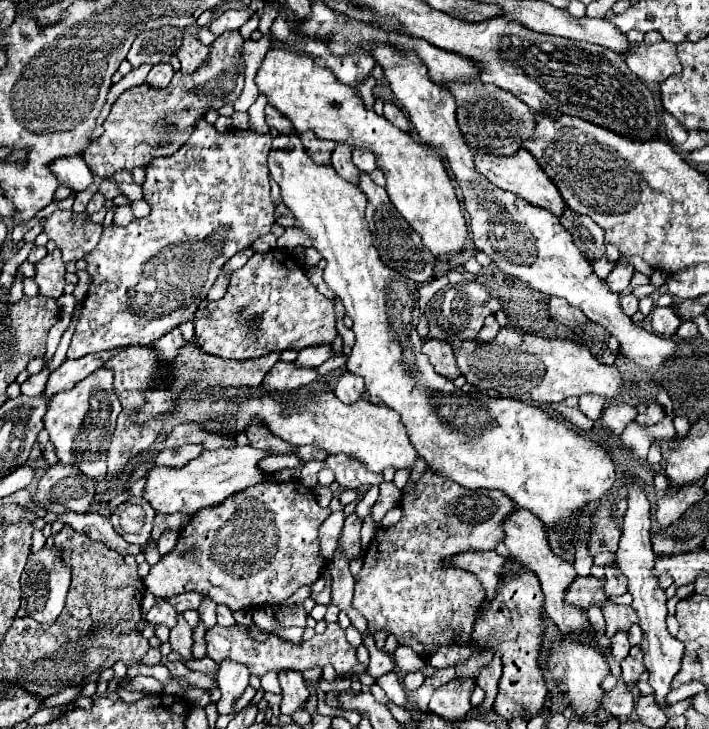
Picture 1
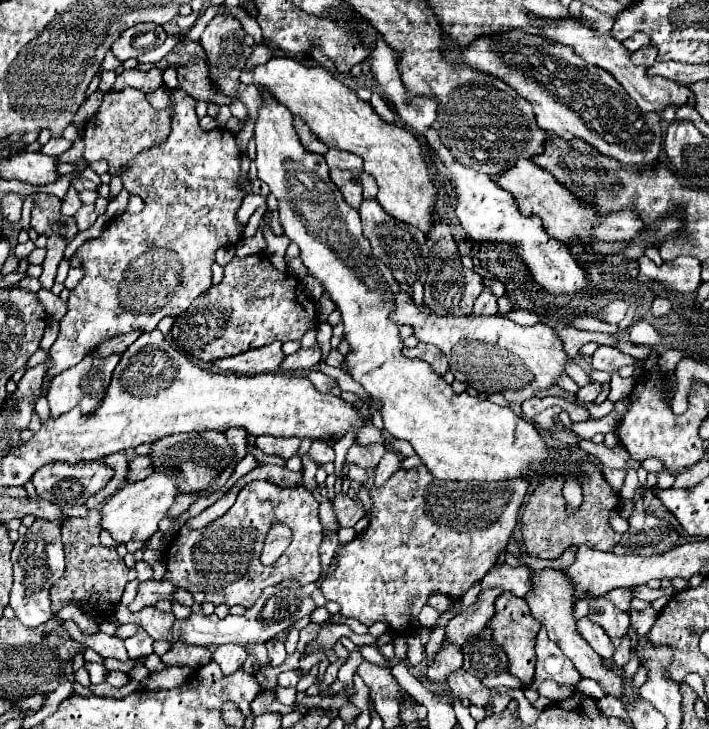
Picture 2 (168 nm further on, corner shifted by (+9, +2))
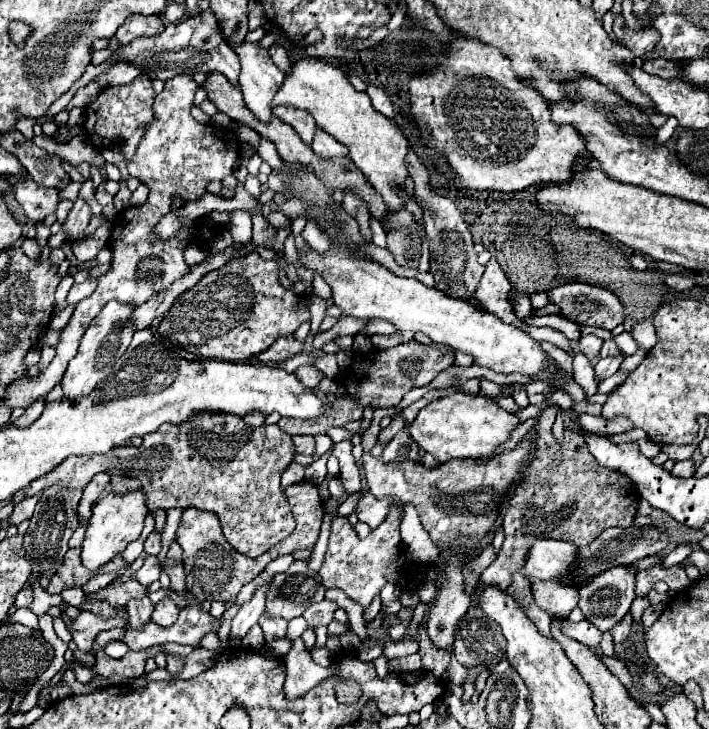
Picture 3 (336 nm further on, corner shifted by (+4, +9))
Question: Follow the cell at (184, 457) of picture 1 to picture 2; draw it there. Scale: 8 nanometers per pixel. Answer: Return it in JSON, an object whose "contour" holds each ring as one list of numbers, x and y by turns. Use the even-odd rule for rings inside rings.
{"contour":[[139,455,139,457,135,457,133,461,129,461,125,481,127,481,127,483,135,483,135,481,141,481,141,479,149,477,151,473,153,473,151,457,149,457,149,455]]}

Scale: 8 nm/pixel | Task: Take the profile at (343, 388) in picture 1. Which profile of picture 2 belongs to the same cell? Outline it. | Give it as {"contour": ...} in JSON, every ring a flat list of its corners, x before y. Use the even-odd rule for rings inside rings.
{"contour":[[315,369,307,373,307,379,313,383,313,387,315,387,319,393,329,393,329,389,335,385,335,379,331,379,331,377,323,375,321,371,315,371]]}

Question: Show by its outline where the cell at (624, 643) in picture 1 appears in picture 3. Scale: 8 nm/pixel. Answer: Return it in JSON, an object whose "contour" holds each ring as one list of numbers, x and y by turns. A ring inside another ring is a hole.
{"contour":[[582,620,582,622,564,622,562,626,562,632,586,646,590,646,592,650,598,650,600,648,600,642,602,642,602,632,594,626,594,624,588,624,588,620]]}

